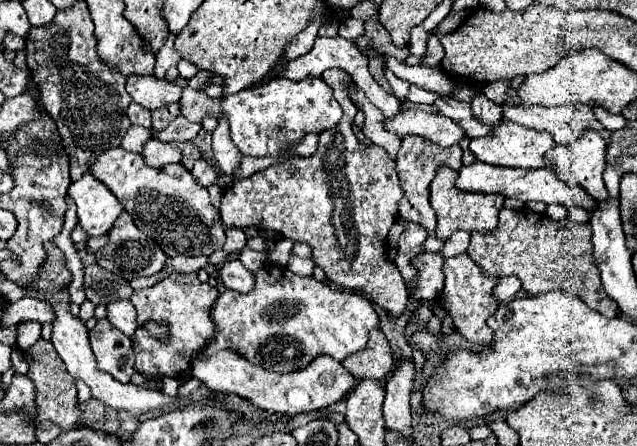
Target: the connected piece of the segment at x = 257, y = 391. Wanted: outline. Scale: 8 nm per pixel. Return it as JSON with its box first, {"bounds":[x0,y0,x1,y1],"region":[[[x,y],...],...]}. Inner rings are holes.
{"bounds":[191,351,355,417],"region":[[[223,351],[211,357],[205,357],[203,353],[199,353],[193,359],[191,371],[213,393],[233,393],[247,399],[257,409],[277,413],[277,415],[287,415],[287,417],[329,409],[331,405],[347,397],[355,387],[355,377],[331,357],[317,357],[315,361],[311,361],[311,365],[307,365],[307,369],[299,373],[279,375],[279,373],[263,371],[259,369],[259,365],[251,365],[243,361],[239,353]]]}

